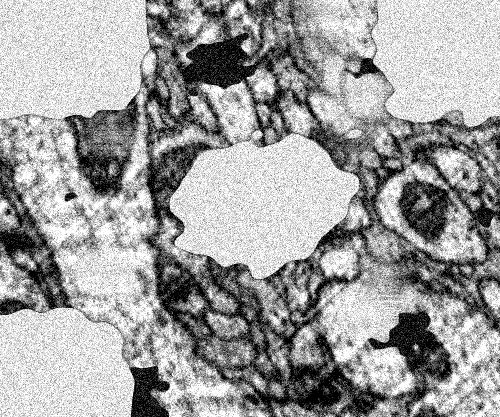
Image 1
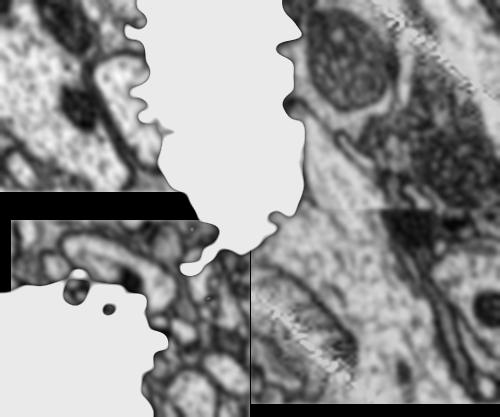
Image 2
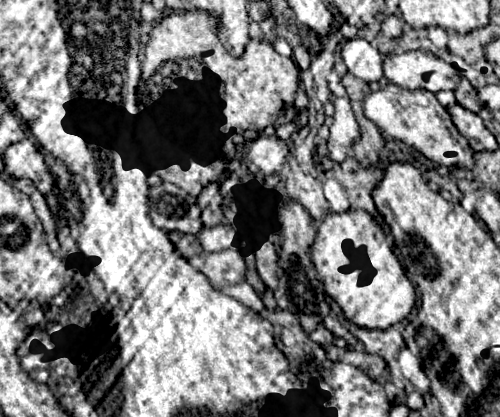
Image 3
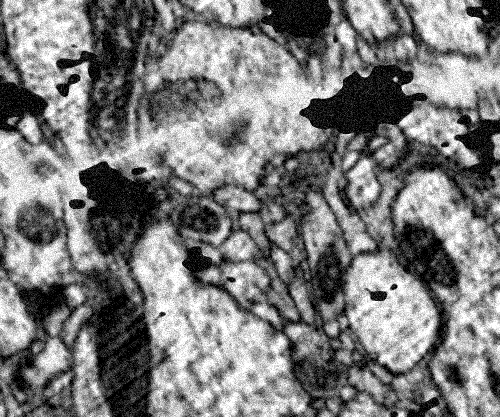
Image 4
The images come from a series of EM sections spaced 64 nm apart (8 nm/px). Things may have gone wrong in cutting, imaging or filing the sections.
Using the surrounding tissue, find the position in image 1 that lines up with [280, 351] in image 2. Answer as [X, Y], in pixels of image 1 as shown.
[249, 304]

